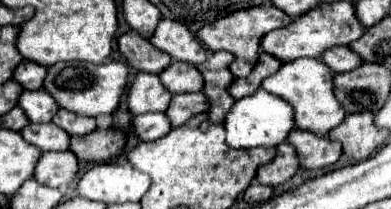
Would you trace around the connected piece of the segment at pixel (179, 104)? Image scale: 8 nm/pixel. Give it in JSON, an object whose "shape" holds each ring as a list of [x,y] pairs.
{"shape":[[[194,92],[194,94],[174,94],[164,114],[168,116],[174,128],[174,126],[182,126],[190,116],[206,110],[208,110],[208,100],[204,100],[202,92]]]}

